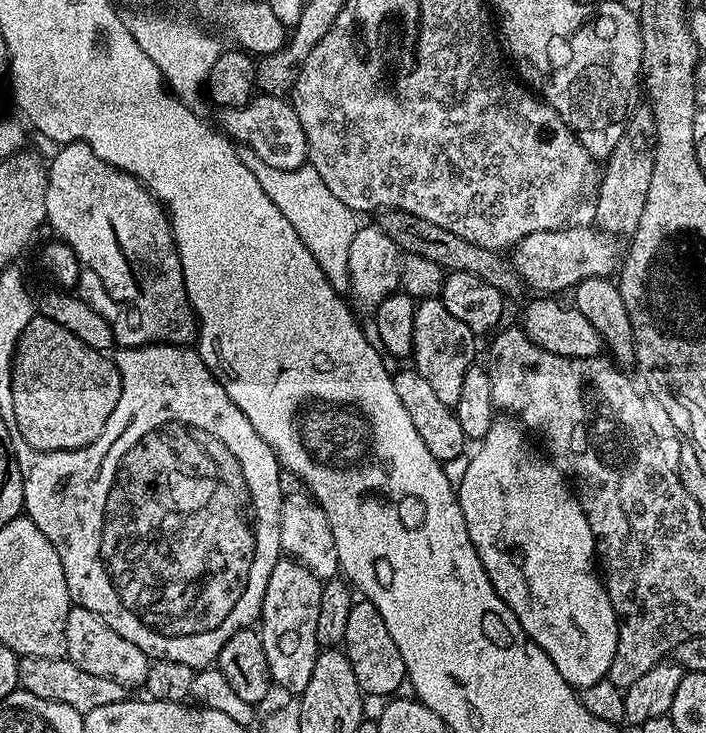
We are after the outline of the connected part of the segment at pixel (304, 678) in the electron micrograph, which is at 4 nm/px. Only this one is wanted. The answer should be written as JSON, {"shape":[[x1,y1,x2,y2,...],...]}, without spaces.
{"shape":[[281,558,274,570,270,570,270,582,266,582,266,594,262,598,258,621,262,650,266,650,266,662,270,666,273,685,289,692,292,698,299,697,306,690,314,670,318,651,318,606,322,603,323,589,320,579,291,558]]}

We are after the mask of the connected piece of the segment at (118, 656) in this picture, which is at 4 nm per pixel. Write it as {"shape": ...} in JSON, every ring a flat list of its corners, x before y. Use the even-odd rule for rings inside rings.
{"shape":[[79,606,68,609,66,626,64,627,64,641,68,651,67,659,74,662,86,674,99,674,102,678,114,678,114,682,123,684,125,689,139,689,146,678,150,658,134,642,126,642,122,634,114,634,98,614,90,614,90,610]]}

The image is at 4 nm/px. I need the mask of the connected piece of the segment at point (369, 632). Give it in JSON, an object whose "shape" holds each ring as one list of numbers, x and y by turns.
{"shape":[[357,599,352,605,342,650,348,655,350,666,354,666,354,678,358,678,358,686,365,697,391,697,406,679,402,654,398,654,394,638,390,638,390,630,386,630,382,614,378,614,378,610,366,599]]}

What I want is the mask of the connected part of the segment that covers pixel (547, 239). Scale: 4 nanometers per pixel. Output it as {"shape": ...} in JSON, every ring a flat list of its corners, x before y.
{"shape":[[565,226,552,232,539,232,522,238,510,252,510,263,525,285,528,284,536,294,560,294,575,289,586,278,617,275,622,264,621,241,615,236,601,232,595,226,572,228]]}

